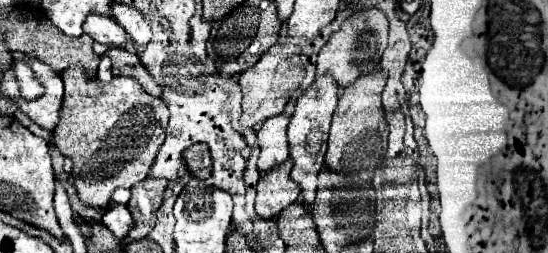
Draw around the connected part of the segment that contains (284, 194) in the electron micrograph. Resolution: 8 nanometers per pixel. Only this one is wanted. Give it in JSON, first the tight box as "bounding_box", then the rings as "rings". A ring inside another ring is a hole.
{"bounding_box":[256,158,300,218],"rings":[[[288,158],[284,164],[276,166],[268,174],[262,174],[256,188],[256,212],[262,218],[276,218],[288,204],[298,200],[300,186],[290,180],[290,170],[292,160]]]}

